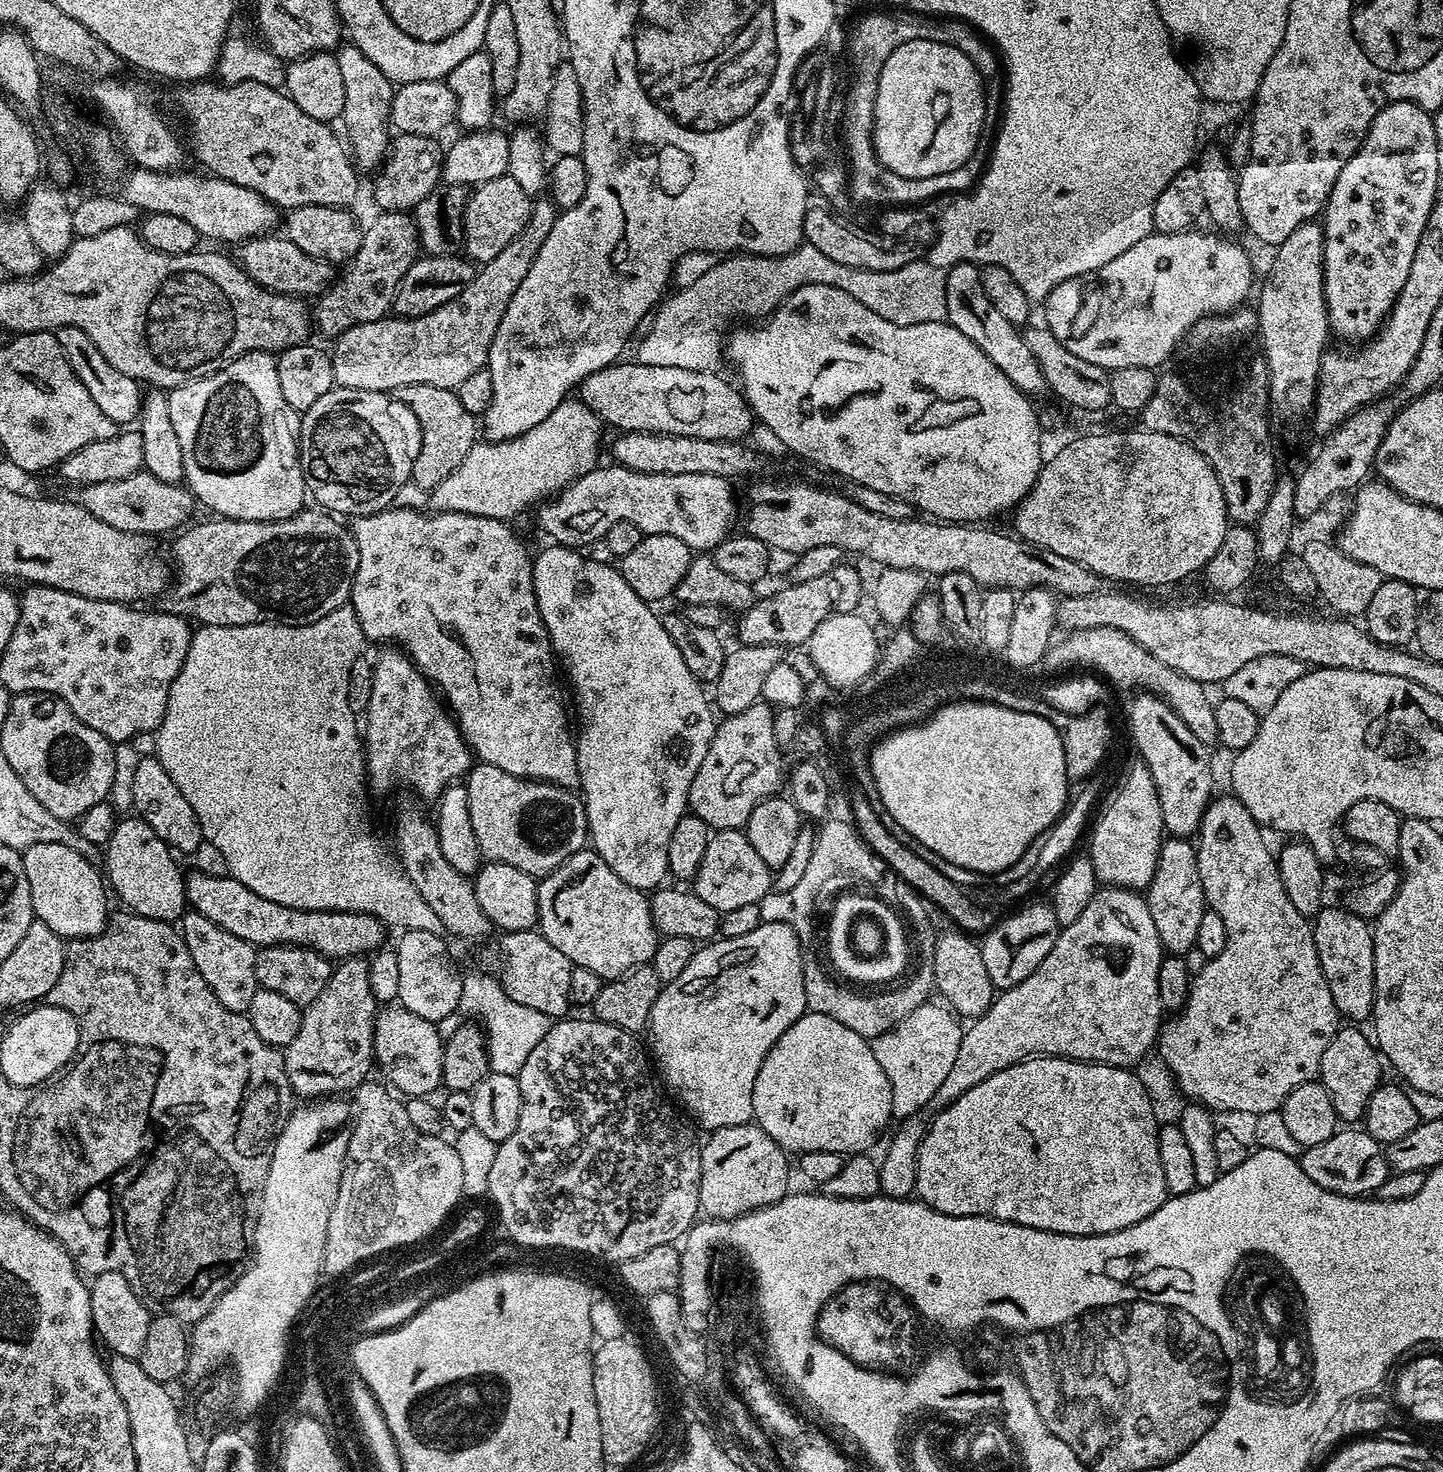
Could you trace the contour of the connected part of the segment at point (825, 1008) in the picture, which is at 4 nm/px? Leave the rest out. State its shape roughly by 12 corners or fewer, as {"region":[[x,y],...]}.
{"region":[[804,962],[807,1011],[871,1042],[933,991],[912,980],[900,993],[863,996]]}

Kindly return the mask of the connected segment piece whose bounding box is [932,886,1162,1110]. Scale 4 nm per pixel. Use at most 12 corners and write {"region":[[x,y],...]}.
{"region":[[1101,887],[964,1028],[932,1104],[1033,1056],[1136,1066],[1162,1027],[1147,899]]}

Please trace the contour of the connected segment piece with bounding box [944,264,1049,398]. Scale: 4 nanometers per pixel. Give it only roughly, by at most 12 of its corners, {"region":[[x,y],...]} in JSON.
{"region":[[947,269],[953,324],[1018,390],[1047,393],[1021,329],[986,298],[981,269]]}

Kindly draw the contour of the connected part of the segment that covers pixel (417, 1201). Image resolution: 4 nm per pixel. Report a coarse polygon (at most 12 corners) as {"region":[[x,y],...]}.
{"region":[[365,1082],[350,1100],[323,1271],[445,1227],[455,1143]]}

